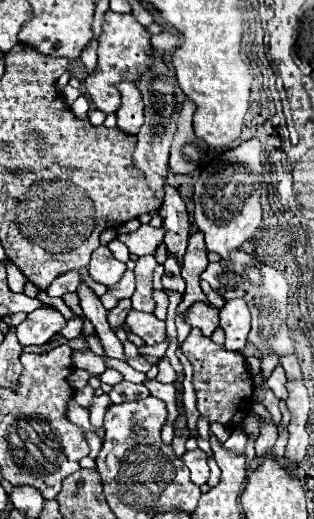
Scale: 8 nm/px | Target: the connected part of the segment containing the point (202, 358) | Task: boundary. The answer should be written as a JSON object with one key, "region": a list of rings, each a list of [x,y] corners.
{"region":[[[193,328],[179,348],[193,366],[193,386],[197,394],[199,414],[209,422],[219,422],[227,428],[239,426],[249,412],[249,402],[253,394],[253,380],[245,368],[243,354],[227,352],[223,346],[203,336],[199,328]]]}

